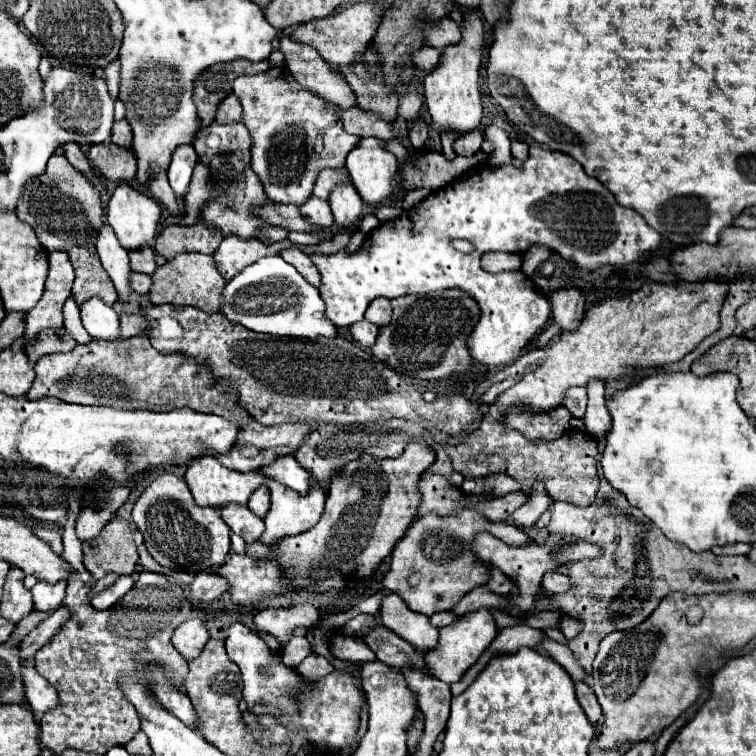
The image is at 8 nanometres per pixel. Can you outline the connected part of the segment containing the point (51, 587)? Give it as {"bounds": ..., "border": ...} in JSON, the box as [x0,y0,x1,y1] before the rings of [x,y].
{"bounds":[31,580,65,612],"border":[[[39,580],[31,588],[31,594],[33,594],[35,610],[39,610],[39,612],[53,612],[53,610],[57,610],[63,604],[65,584],[63,584],[63,580],[59,580],[59,584],[47,584],[47,582]]]}

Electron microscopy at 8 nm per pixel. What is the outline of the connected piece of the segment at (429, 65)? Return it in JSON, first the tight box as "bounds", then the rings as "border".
{"bounds":[415,46,441,72],"border":[[[423,46],[423,48],[419,48],[419,52],[415,56],[415,66],[421,68],[421,70],[425,70],[425,72],[431,72],[437,66],[439,56],[441,56],[441,52],[437,48]]]}

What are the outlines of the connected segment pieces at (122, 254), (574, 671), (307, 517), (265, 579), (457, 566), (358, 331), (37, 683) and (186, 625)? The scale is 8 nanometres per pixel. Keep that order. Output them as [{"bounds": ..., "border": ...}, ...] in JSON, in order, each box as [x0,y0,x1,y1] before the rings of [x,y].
[{"bounds":[97,222,131,300],"border":[[[107,222],[99,230],[97,252],[99,252],[103,268],[107,270],[109,278],[113,280],[113,284],[117,288],[119,298],[127,300],[129,292],[131,292],[131,288],[129,288],[129,274],[131,274],[129,254],[127,254],[127,250],[121,248],[115,232],[111,232],[111,226]]]},{"bounds":[541,636,587,680],"border":[[[545,636],[545,638],[541,640],[541,646],[545,648],[545,652],[549,652],[549,656],[551,656],[555,662],[559,662],[559,664],[569,672],[569,676],[571,676],[573,680],[585,680],[585,678],[587,678],[587,674],[583,672],[583,668],[577,664],[573,652],[571,652],[565,644],[555,642],[555,640],[551,640],[551,638]]]},{"bounds":[261,478,325,544],"border":[[[267,478],[265,484],[271,490],[271,508],[269,508],[267,516],[263,518],[265,526],[267,526],[263,536],[261,536],[263,544],[273,544],[273,542],[277,542],[283,536],[301,534],[301,532],[313,528],[319,522],[319,518],[323,514],[323,504],[325,504],[325,492],[323,492],[321,484],[311,482],[311,492],[307,492],[307,496],[299,496],[295,490],[287,488],[287,486],[279,484],[277,480],[271,480],[271,478]]]},{"bounds":[217,554,289,606],"border":[[[233,554],[223,566],[217,568],[217,574],[227,578],[231,584],[231,600],[241,606],[287,592],[289,584],[281,572],[283,570],[275,560],[253,560],[245,554]]]},{"bounds":[383,508,529,616],"border":[[[469,508],[457,510],[455,516],[423,516],[423,520],[415,520],[397,542],[383,586],[399,594],[413,612],[431,616],[439,610],[451,610],[471,588],[485,585],[490,579],[489,566],[473,552],[473,538],[479,532],[489,532],[509,546],[523,546],[529,540],[523,530],[505,522],[491,522]]]},{"bounds":[351,320,379,348],"border":[[[361,320],[359,324],[353,324],[353,326],[351,326],[353,338],[355,338],[361,346],[365,346],[365,348],[373,346],[373,342],[375,342],[375,338],[377,338],[377,332],[379,332],[379,328],[377,328],[375,324],[367,322],[367,320]]]},{"bounds":[23,660,57,714],"border":[[[31,660],[23,662],[23,686],[27,702],[31,704],[35,714],[45,714],[57,706],[57,692],[55,688],[35,670]]]},{"bounds":[171,618,209,660],"border":[[[199,618],[193,620],[185,620],[183,624],[177,626],[177,630],[173,632],[171,644],[177,648],[177,652],[181,656],[185,656],[185,660],[193,660],[195,656],[199,656],[199,652],[205,648],[209,640],[207,628],[203,626],[203,622]]]}]

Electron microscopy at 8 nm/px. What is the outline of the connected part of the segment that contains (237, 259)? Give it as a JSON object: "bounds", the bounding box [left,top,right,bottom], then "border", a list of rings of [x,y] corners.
{"bounds":[213,234,291,280],"border":[[[231,234],[221,242],[221,246],[217,248],[217,252],[213,256],[215,256],[217,268],[223,274],[223,278],[231,280],[231,276],[237,276],[239,270],[247,268],[251,262],[257,262],[263,256],[279,254],[279,250],[283,250],[287,246],[291,246],[289,240],[281,240],[273,246],[265,246],[257,238],[243,240],[239,236]]]}

